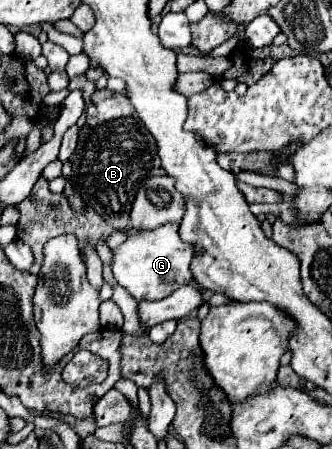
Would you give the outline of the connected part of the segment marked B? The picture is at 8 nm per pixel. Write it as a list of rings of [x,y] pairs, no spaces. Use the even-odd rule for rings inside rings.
[[[97,90],[87,108],[87,124],[79,130],[77,150],[69,158],[73,190],[85,204],[91,204],[103,220],[119,230],[129,224],[129,210],[141,182],[149,176],[163,174],[155,140],[139,118],[131,118],[133,112],[131,102],[123,94]]]

